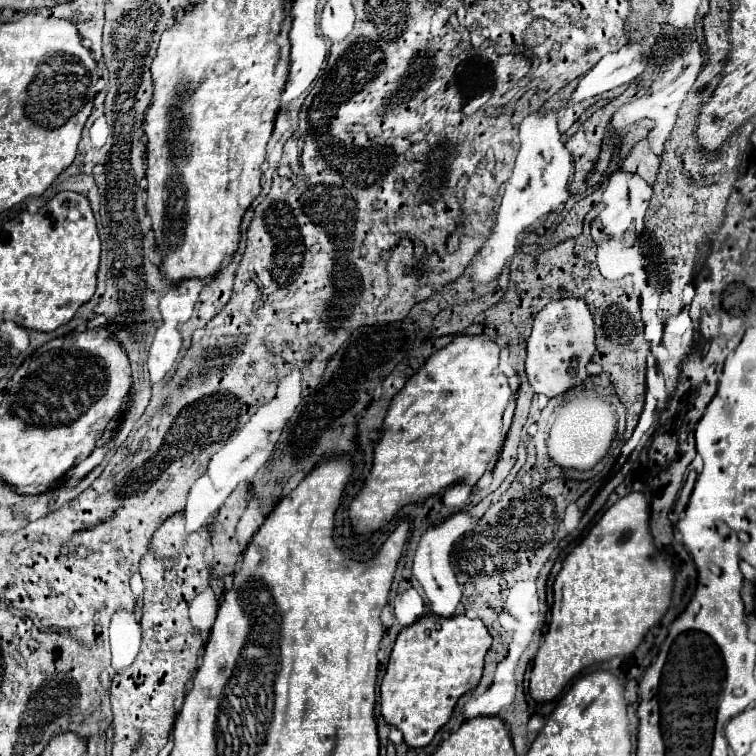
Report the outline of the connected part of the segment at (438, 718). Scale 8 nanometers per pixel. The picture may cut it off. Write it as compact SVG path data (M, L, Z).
M430 614L402 628L402 632L398 634L394 642L388 670L382 678L380 712L390 726L396 726L402 730L404 742L408 746L420 748L420 746L430 744L434 734L450 720L458 698L478 686L480 676L482 676L482 666L484 666L484 654L488 652L490 644L492 644L492 636L488 634L488 628L484 626L484 622L478 618L472 620L464 614L450 616L450 618Z

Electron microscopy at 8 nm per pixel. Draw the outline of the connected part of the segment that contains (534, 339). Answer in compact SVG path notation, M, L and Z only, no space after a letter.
M564 298L550 302L544 310L540 310L534 318L532 334L526 348L526 374L532 390L536 394L554 398L580 384L588 376L584 366L592 360L596 352L594 338L594 320L584 300Z

